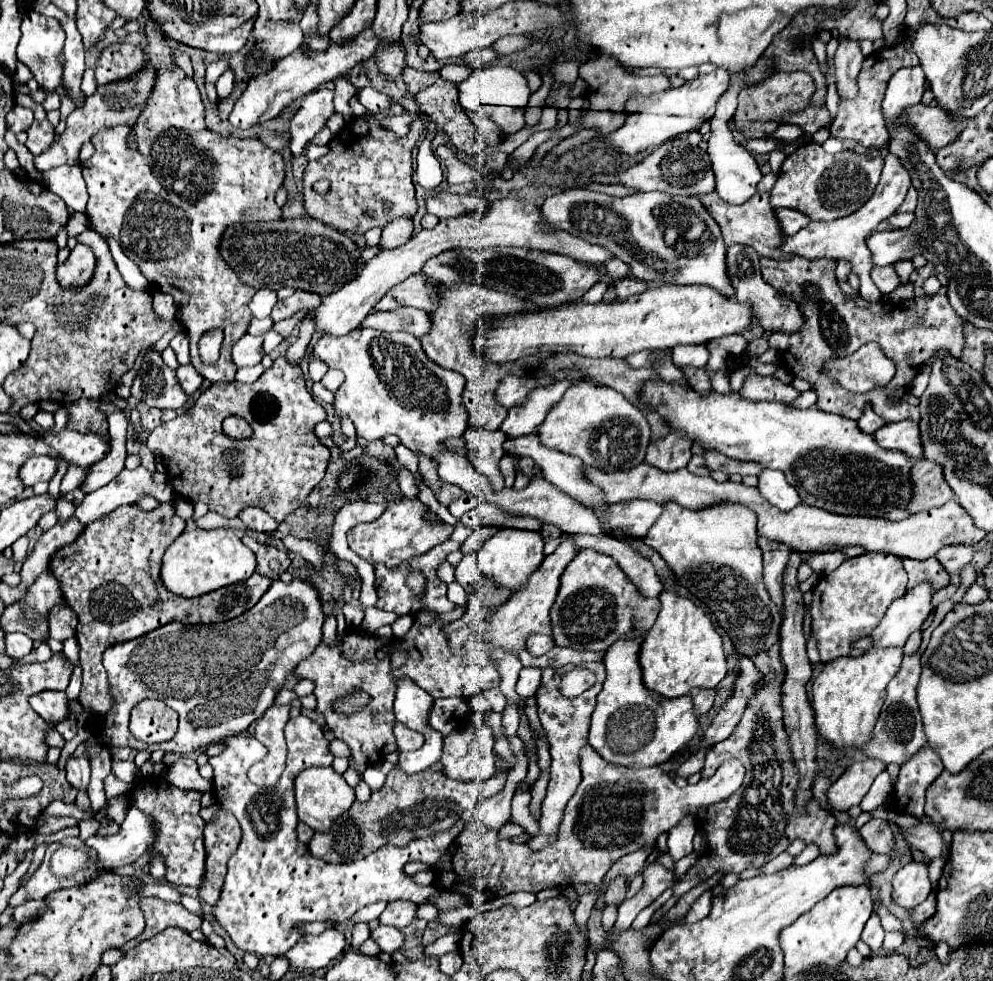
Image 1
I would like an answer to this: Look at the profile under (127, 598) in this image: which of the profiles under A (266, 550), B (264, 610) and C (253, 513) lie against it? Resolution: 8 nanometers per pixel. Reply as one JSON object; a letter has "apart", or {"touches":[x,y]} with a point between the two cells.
{"A":{"touches":[263,576]},"B":{"touches":[157,628]},"C":"apart"}

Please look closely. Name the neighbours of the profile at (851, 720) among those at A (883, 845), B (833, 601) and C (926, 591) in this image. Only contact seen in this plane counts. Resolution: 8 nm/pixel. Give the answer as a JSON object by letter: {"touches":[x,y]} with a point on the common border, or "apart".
{"A":"apart","B":{"touches":[835,658]},"C":{"touches":[887,647]}}

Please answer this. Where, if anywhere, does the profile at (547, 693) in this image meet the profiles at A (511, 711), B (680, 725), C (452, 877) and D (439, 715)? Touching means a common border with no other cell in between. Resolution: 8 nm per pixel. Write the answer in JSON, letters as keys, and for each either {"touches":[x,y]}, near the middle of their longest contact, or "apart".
{"A":"apart","B":{"touches":[595,699]},"C":{"touches":[557,830]},"D":"apart"}

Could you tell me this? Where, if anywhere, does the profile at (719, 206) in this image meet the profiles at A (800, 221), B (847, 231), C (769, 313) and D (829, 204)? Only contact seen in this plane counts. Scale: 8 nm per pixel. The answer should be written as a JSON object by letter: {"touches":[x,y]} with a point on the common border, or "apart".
{"A":{"touches":[779,224]},"B":{"touches":[783,250]},"C":{"touches":[747,245]},"D":{"touches":[770,201]}}

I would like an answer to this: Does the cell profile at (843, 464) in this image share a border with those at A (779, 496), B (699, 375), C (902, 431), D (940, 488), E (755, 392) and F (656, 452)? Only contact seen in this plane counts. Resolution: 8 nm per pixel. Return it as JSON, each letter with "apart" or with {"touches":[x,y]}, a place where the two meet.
{"A":{"touches":[786,480]},"B":{"touches":[700,392]},"C":{"touches":[891,449]},"D":{"touches":[912,485]},"E":{"touches":[762,400]},"F":{"touches":[685,434]}}

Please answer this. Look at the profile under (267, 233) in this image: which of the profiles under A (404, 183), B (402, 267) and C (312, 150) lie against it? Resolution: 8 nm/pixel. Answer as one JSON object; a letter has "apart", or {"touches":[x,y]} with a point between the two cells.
{"A":{"touches":[328,225]},"B":{"touches":[346,283]},"C":"apart"}

